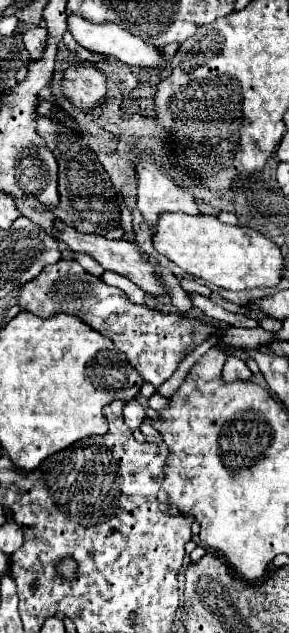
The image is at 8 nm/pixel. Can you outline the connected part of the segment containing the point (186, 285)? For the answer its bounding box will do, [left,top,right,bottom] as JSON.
[180,278,212,297]

